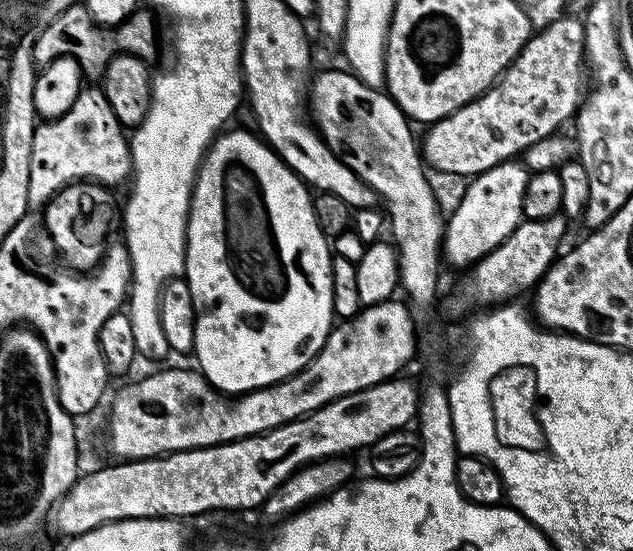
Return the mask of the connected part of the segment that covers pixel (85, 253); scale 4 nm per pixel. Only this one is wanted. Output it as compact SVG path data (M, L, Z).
M73 184L51 195L52 203L44 210L44 226L73 271L88 272L101 265L104 237L112 226L112 194L99 184Z

